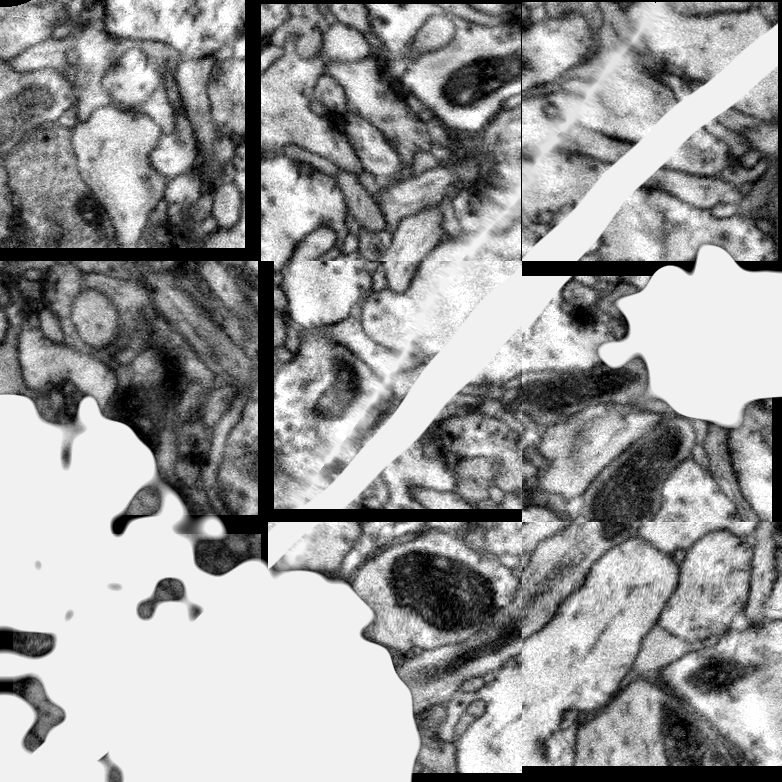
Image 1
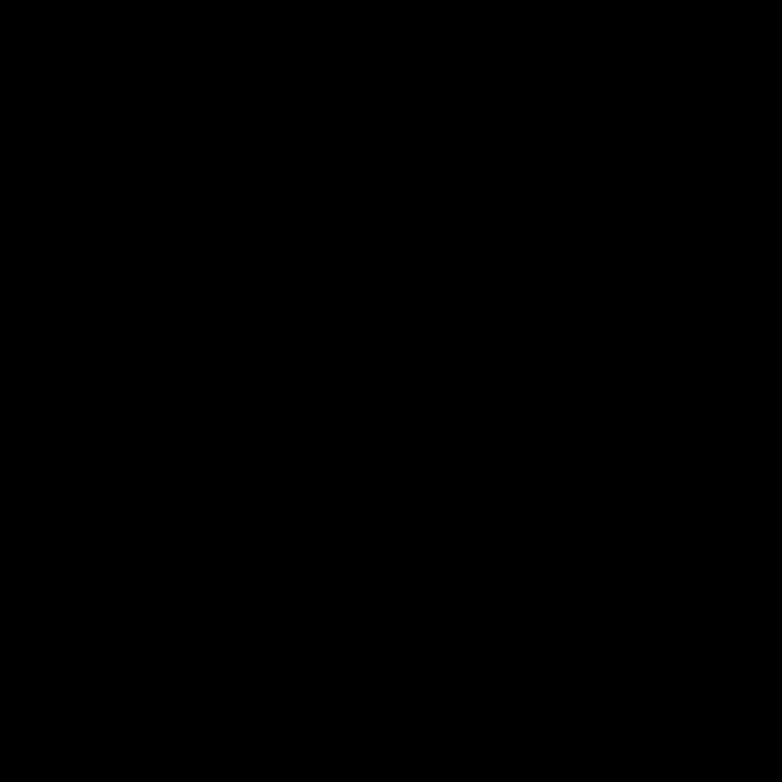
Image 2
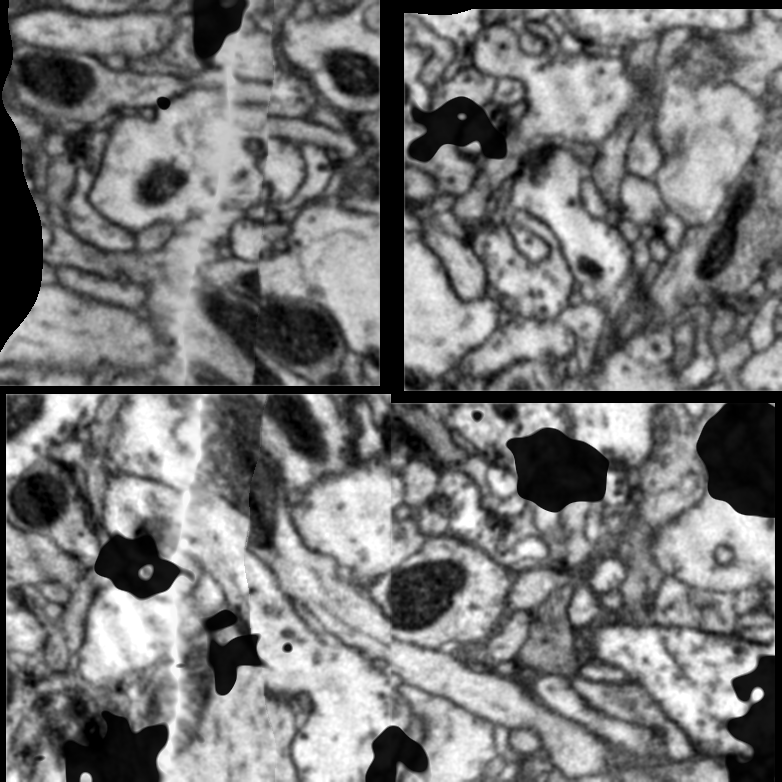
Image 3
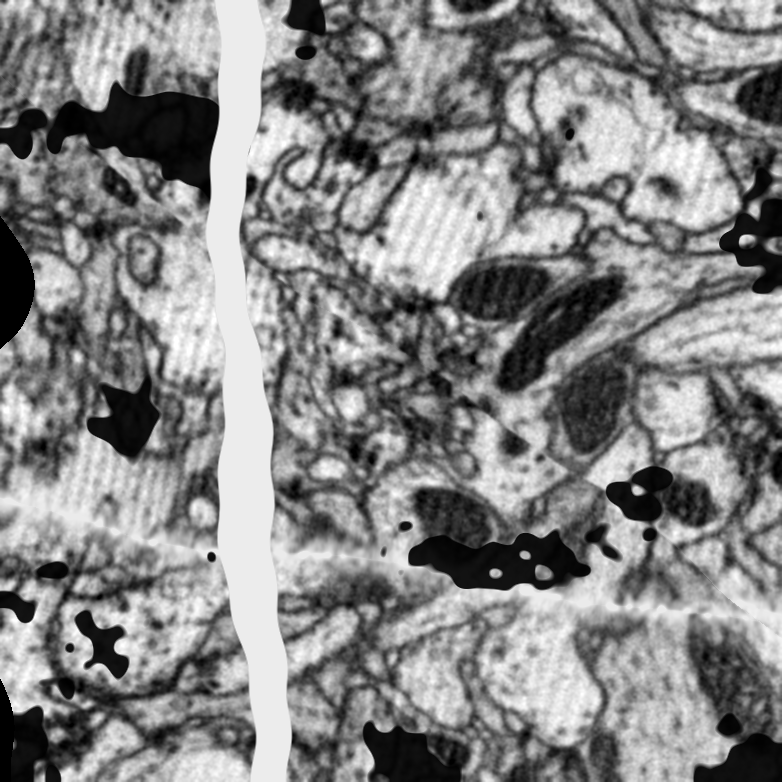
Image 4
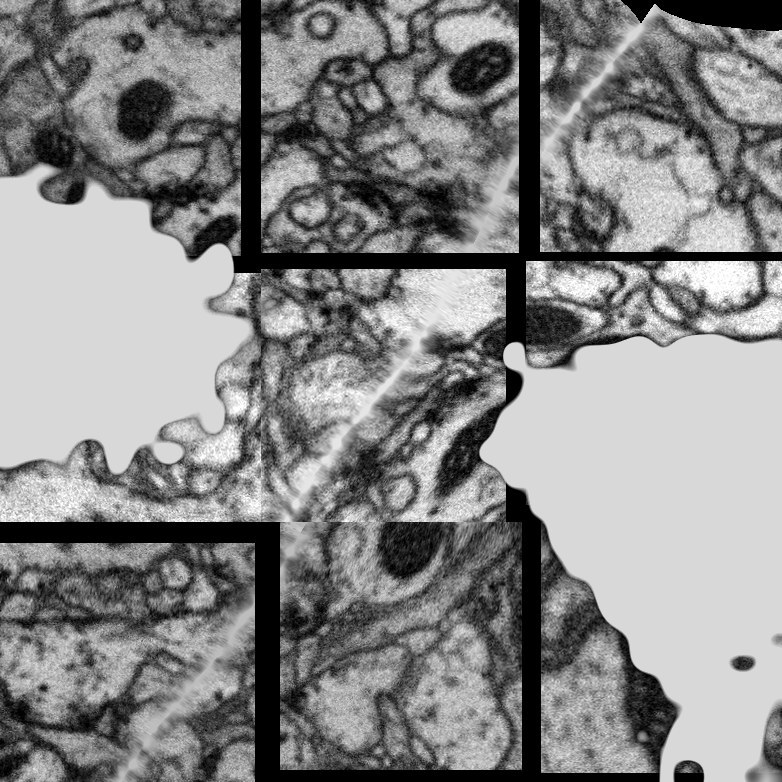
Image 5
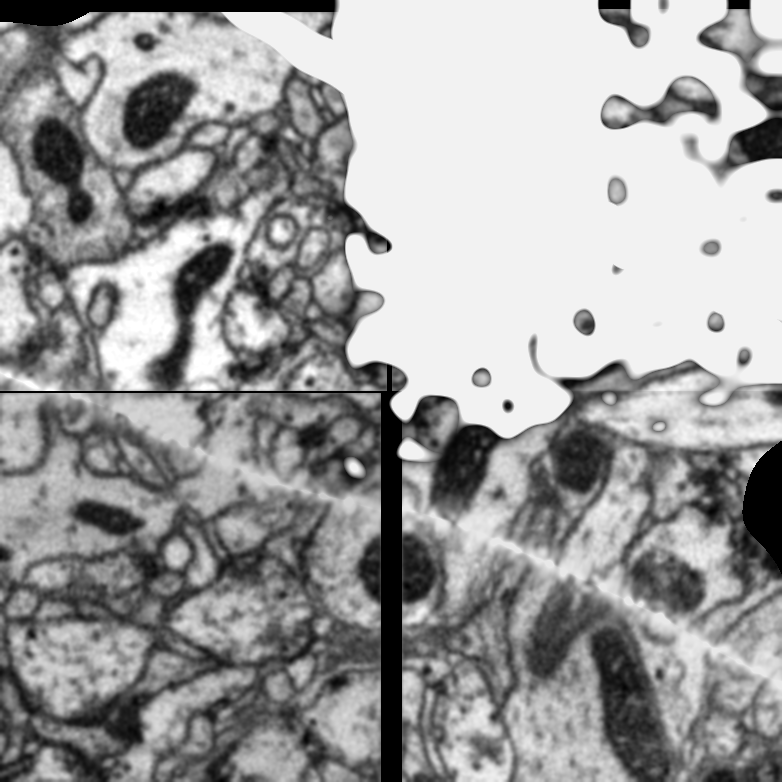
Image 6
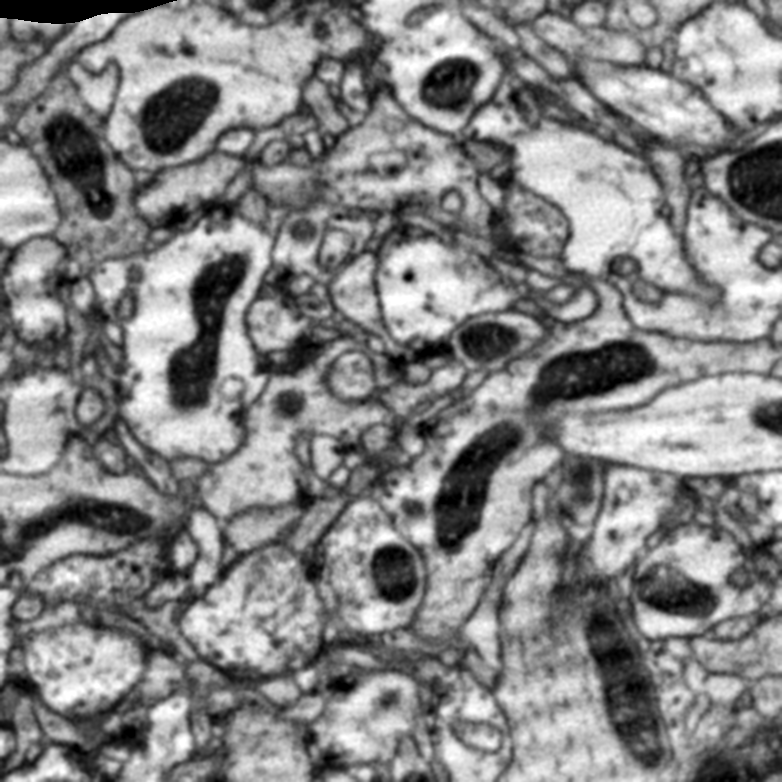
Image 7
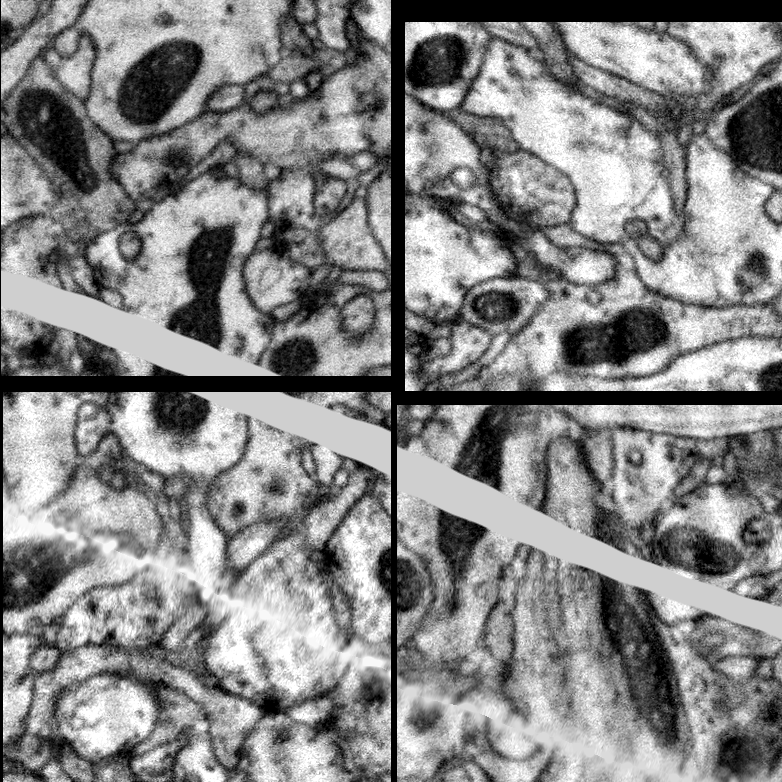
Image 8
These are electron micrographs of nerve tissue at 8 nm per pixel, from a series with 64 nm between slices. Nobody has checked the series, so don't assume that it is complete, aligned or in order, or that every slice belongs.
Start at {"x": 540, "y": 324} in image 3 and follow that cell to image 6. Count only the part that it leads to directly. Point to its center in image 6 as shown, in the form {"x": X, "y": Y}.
{"x": 249, "y": 322}

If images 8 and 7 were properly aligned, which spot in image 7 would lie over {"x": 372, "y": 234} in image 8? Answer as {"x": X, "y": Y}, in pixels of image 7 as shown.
{"x": 373, "y": 294}

